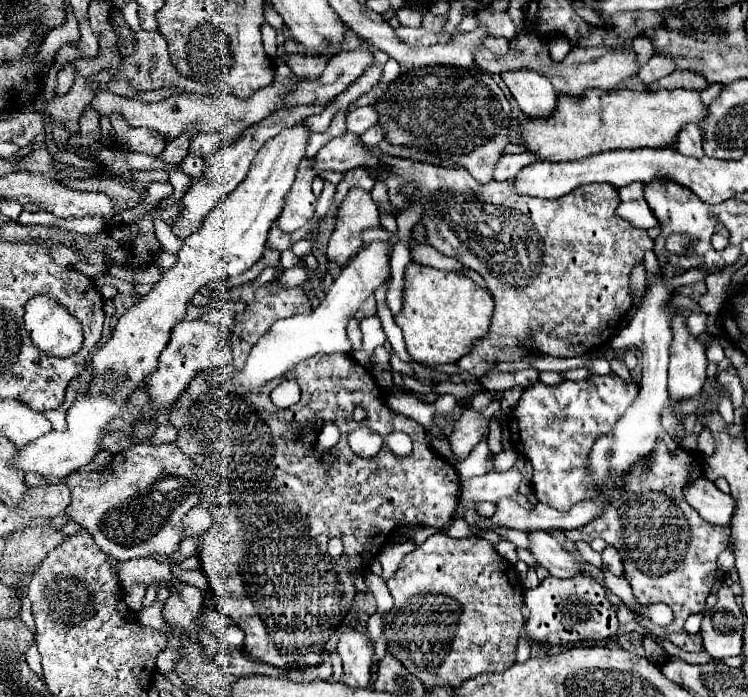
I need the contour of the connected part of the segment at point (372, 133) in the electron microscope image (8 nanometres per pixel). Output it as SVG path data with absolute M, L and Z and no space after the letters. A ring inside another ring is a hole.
M375 126L375 128L369 128L367 132L363 132L363 142L369 146L369 148L375 148L381 140L383 140L383 130L379 128L379 126Z

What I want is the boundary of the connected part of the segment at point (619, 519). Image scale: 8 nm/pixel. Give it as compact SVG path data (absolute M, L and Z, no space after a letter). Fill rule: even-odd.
M661 440L655 446L655 452L651 454L651 464L647 464L647 460L641 460L635 466L635 472L631 472L627 478L623 478L623 482L607 484L607 488L599 490L605 496L611 496L611 508L607 508L607 512L603 512L603 516L599 516L599 520L595 520L595 524L587 524L587 528L577 528L571 532L565 532L565 536L571 542L587 542L589 544L593 538L603 538L605 542L615 546L623 558L623 564L625 564L623 576L633 590L635 602L641 608L663 602L673 610L673 616L675 616L669 626L657 626L649 618L641 618L641 610L633 610L635 618L641 622L645 632L655 634L655 636L665 638L665 640L671 640L673 644L677 644L685 652L701 652L703 650L703 640L687 634L683 624L691 614L705 612L705 598L709 596L711 588L723 578L723 574L717 568L717 556L727 548L727 528L707 524L683 500L683 494L681 494L683 484L687 484L689 480L693 480L697 476L701 476L699 458L695 454L689 454L683 450L677 450L677 454L671 456L665 442Z

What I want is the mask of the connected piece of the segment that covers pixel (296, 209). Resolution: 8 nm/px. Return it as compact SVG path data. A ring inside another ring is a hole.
M303 156L303 160L297 166L295 182L287 194L281 218L277 220L279 228L285 230L287 234L301 228L303 224L307 224L315 212L317 198L311 192L311 182L315 178L315 172L311 166L313 166L313 158Z

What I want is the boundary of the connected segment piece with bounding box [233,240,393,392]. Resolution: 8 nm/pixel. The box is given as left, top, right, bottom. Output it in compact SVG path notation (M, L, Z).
M383 240L365 244L363 250L359 250L357 256L349 260L347 266L341 270L341 274L333 280L319 308L311 310L309 314L299 314L299 316L285 318L285 320L277 320L271 326L271 330L263 334L259 342L253 346L245 368L237 372L233 380L245 390L255 392L255 390L261 390L263 384L267 384L269 380L279 378L285 372L293 370L305 358L311 358L315 354L335 354L335 352L349 354L351 342L347 338L345 326L355 316L359 306L391 276L391 266L389 266L391 254L393 254L393 248Z

